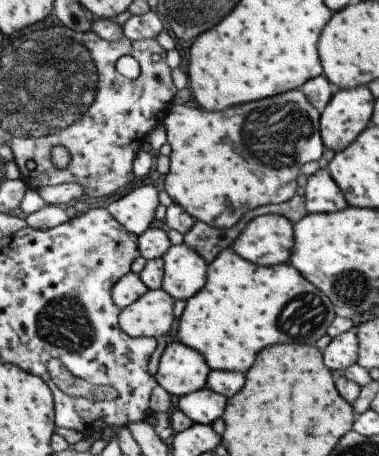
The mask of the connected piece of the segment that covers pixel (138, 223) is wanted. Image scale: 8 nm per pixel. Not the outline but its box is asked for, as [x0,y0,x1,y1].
[108,185,159,234]

